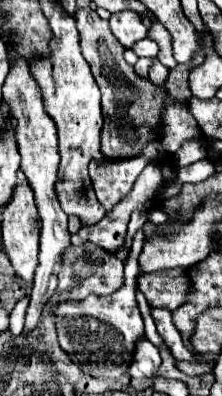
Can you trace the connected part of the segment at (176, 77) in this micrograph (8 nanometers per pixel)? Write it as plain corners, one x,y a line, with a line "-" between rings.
202,52
196,54
192,64
180,64
174,70
170,70
170,76
166,80
166,90
172,98
178,98
178,102
188,102
188,98
192,96
190,88
188,88
188,72
198,66
202,62

